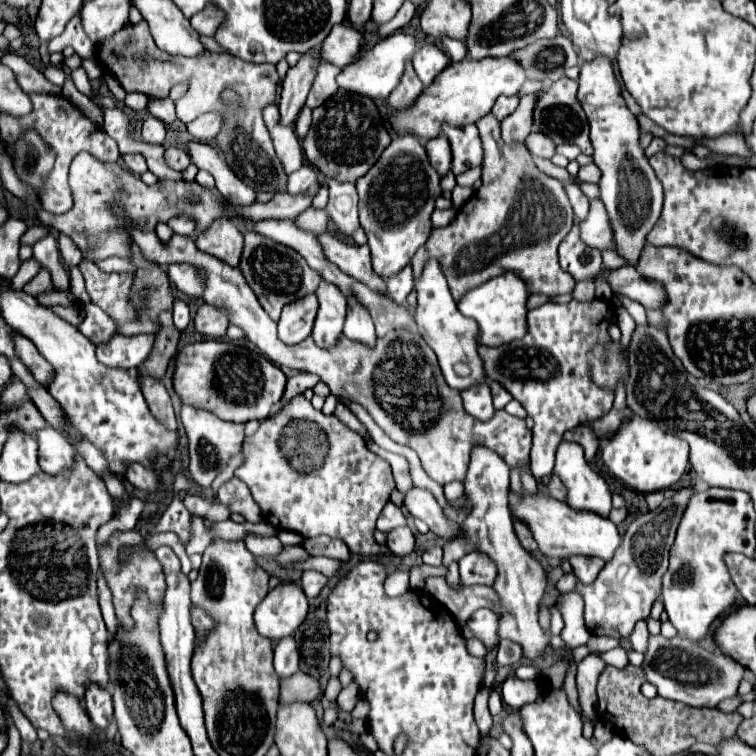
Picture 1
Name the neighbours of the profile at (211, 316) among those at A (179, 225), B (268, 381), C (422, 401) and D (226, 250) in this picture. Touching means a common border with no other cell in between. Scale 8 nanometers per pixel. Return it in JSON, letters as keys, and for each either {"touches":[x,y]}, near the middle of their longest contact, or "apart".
{"A":"apart","B":{"touches":[216,338]},"C":{"touches":[217,310]},"D":"apart"}

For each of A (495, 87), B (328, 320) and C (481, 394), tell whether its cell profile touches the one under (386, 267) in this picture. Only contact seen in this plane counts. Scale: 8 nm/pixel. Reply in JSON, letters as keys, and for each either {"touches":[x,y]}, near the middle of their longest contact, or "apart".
{"A":{"touches":[412,134]},"B":"apart","C":"apart"}

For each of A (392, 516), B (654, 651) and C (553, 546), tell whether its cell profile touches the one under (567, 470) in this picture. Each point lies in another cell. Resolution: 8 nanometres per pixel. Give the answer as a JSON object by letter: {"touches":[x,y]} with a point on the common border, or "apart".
{"A":"apart","B":"apart","C":{"touches":[584,510]}}

